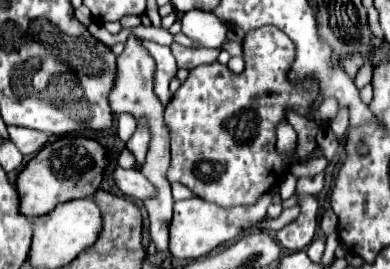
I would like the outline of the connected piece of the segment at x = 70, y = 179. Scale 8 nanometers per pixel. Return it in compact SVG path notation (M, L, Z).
M62 136L52 144L46 144L20 172L16 190L20 192L20 210L24 216L44 216L62 202L96 194L104 172L110 164L110 150L96 140L84 136Z

